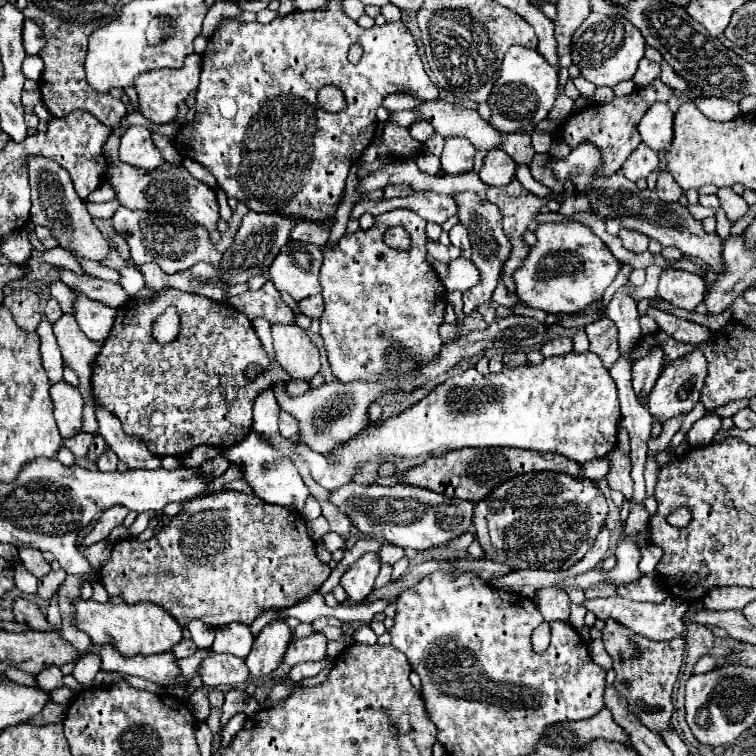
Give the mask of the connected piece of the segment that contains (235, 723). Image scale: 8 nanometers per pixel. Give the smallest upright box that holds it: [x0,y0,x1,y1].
[221,713,247,749]

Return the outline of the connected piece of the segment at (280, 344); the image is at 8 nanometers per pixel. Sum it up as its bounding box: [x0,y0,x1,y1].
[273,325,319,381]

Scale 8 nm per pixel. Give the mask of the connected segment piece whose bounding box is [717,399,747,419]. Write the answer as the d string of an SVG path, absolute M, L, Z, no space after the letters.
M741 399L741 401L733 401L733 403L727 403L727 405L723 405L723 407L719 407L717 409L717 415L719 417L733 417L739 409L743 409L743 407L747 407L747 399Z

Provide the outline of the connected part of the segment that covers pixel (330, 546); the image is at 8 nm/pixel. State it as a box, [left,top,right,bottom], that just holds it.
[323,531,345,553]

